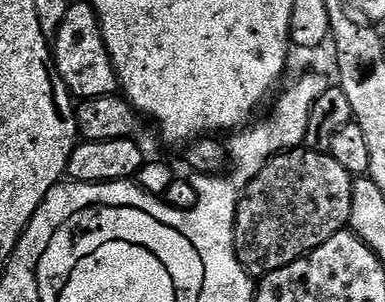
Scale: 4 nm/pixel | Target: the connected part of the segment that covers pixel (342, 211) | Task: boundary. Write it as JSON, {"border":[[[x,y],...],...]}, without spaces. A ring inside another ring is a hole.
{"border":[[[300,146],[272,156],[261,172],[242,189],[239,203],[235,205],[235,257],[239,265],[248,277],[262,278],[317,250],[329,242],[333,234],[350,225],[354,189],[355,180],[351,172],[328,153],[311,152]]]}

